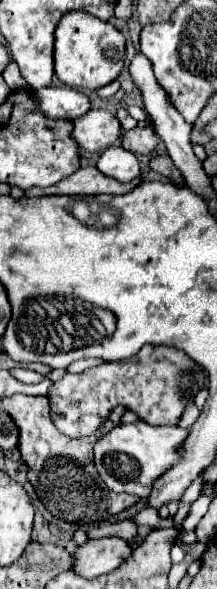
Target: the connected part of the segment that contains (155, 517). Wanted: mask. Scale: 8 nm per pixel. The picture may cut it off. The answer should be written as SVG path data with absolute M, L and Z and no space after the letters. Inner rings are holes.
M147 507L142 511L136 513L136 515L132 515L132 517L128 517L128 519L132 519L134 523L138 526L138 535L133 539L128 541L130 545L134 548L135 544L139 542L141 539L145 538L146 533L150 528L170 528L172 526L172 521L174 520L173 516L169 516L166 519L160 517L159 513L154 508Z

